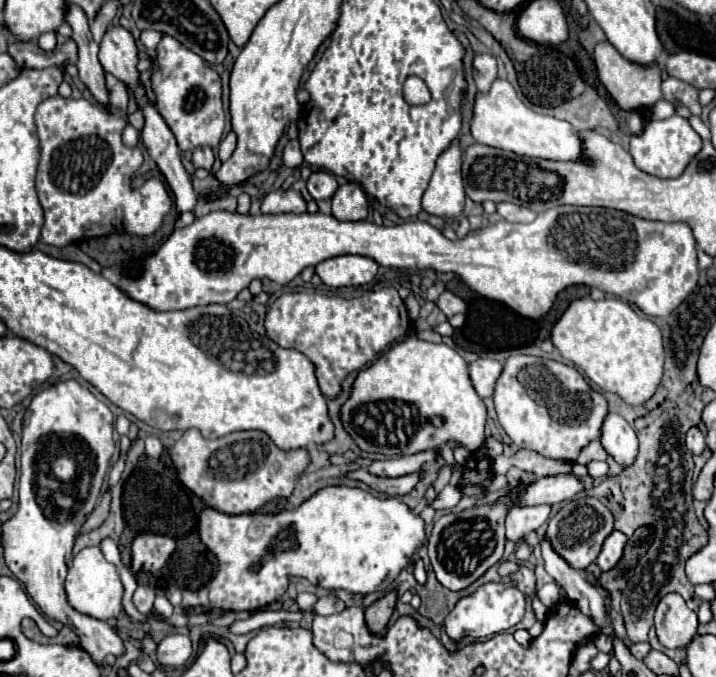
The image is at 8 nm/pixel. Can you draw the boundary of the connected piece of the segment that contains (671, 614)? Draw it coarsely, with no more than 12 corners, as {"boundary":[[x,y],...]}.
{"boundary":[[679,594],[659,600],[655,628],[665,648],[691,642],[697,614]]}

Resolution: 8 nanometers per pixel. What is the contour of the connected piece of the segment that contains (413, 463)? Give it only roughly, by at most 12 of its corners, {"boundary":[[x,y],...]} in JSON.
{"boundary":[[425,450],[393,460],[375,460],[375,476],[399,478],[435,460],[439,450]]}

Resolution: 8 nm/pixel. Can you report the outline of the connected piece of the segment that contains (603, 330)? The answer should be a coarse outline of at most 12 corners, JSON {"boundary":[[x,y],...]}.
{"boundary":[[617,298],[573,300],[551,342],[603,390],[647,402],[661,330]]}

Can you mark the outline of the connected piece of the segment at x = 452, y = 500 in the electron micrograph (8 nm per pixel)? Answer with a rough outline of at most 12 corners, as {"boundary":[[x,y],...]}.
{"boundary":[[445,486],[433,508],[453,508],[461,500],[457,486]]}

